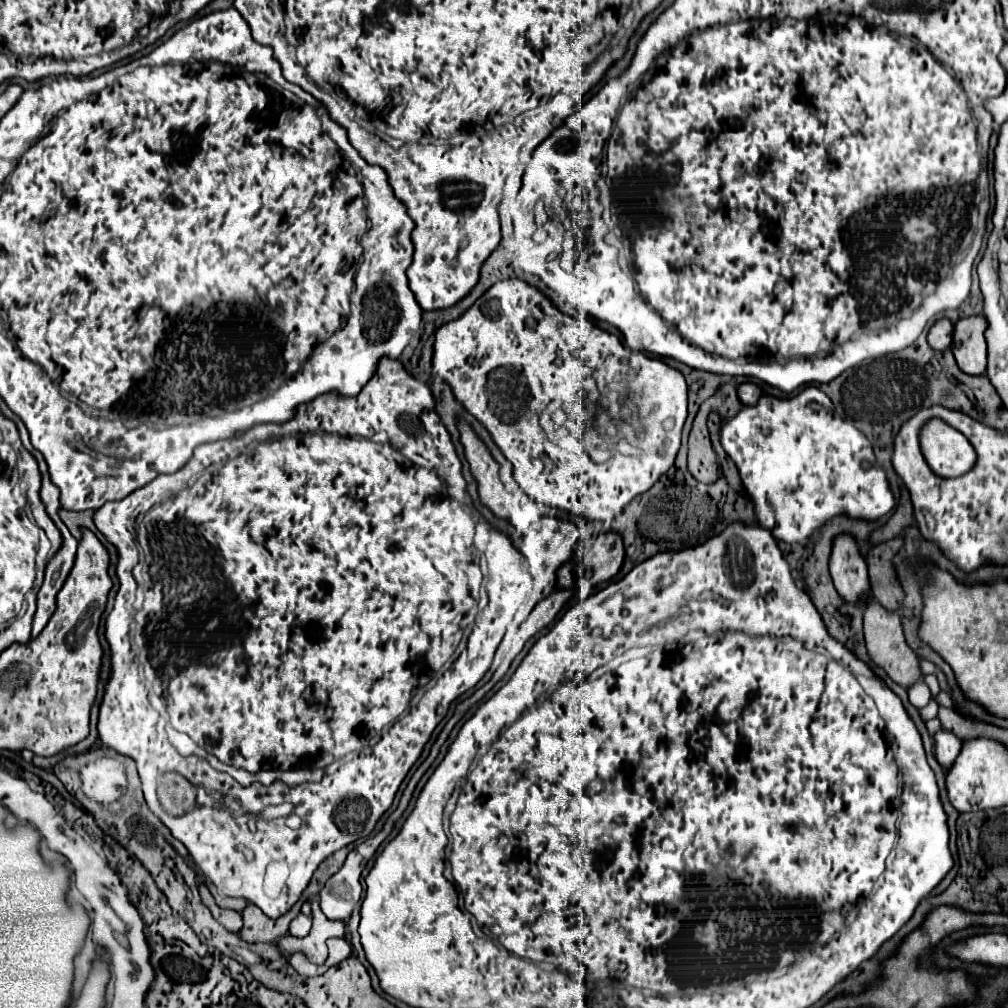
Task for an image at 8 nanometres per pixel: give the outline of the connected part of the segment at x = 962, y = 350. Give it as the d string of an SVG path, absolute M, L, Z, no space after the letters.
M970 316L962 318L954 326L954 342L952 354L960 370L966 374L984 374L986 372L986 340L984 340L986 320L984 316Z

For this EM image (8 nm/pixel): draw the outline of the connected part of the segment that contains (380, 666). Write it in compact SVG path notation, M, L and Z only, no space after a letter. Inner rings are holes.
M384 358L384 362L380 362L380 366L378 366L378 370L376 370L376 374L374 374L374 376L372 376L372 378L370 378L370 380L368 380L368 382L366 382L366 386L364 386L364 390L360 390L360 394L358 394L358 396L352 396L352 398L342 398L342 396L336 396L336 394L328 394L328 396L320 396L320 398L316 398L316 400L312 400L312 402L308 402L308 404L304 404L304 406L300 406L300 408L298 408L298 410L296 410L296 414L294 414L294 418L292 418L292 420L290 420L290 422L286 422L286 424L258 424L258 426L254 426L254 428L252 428L252 430L248 430L248 432L246 432L246 434L242 434L242 436L238 436L238 438L234 438L234 440L220 440L220 442L214 442L214 444L208 444L208 446L200 446L200 450L202 450L202 452L204 452L204 454L202 454L202 452L196 452L196 458L192 458L192 460L190 460L190 462L188 462L188 464L186 464L186 466L184 466L184 468L182 468L182 470L178 470L178 472L176 472L176 474L160 474L160 478L156 478L156 482L150 482L150 484L148 484L148 486L142 486L142 488L140 488L140 490L134 490L134 492L132 492L132 494L128 494L128 498L122 498L122 500L120 500L120 502L108 502L108 506L104 506L104 508L100 508L100 510L96 510L96 514L94 514L94 524L96 524L96 528L98 528L98 530L100 530L100 532L102 532L102 534L104 534L104 536L106 536L106 538L108 538L108 542L112 542L112 544L114 544L114 546L116 546L116 548L118 548L118 554L120 554L120 560L118 560L118 566L116 566L116 574L118 574L118 580L120 580L120 590L118 590L118 594L116 594L116 602L114 602L114 608L112 608L112 612L110 612L110 614L108 614L108 618L106 618L106 638L108 638L108 642L110 642L110 648L112 648L112 678L110 678L110 682L108 682L108 686L106 686L106 692L104 692L104 700L102 700L102 704L100 704L100 720L98 720L98 734L100 734L100 740L102 740L102 744L104 744L104 746L108 746L108 748L112 748L112 750L116 750L116 752L118 752L118 754L124 754L124 756L130 756L130 758L132 758L132 760L134 760L134 762L136 762L136 768L138 768L138 774L140 774L140 780L142 780L142 790L144 790L144 798L146 798L146 802L148 802L148 808L150 808L150 810L152 810L152 812L154 812L154 814L156 814L156 816L158 816L158 818L160 818L160 820L162 820L162 822L164 822L164 824L166 824L166 826L168 826L168 828L170 828L170 832L172 832L172 836L174 836L174 838L178 838L178 840L180 840L180 842L182 842L182 844L184 844L184 846L186 846L186 848L188 848L188 852L190 852L190 856L192 856L192 860L194 860L194 864L196 864L196 866L198 866L198 868L200 868L200 870L202 870L202 874L204 874L204 876L206 876L206 878L208 878L208 880L210 880L210 882L212 882L212 884L214 884L214 886L216 886L216 888L218 888L218 892L220 892L220 894L224 894L224 896L230 896L230 898L244 898L244 900L246 900L246 902L252 902L252 904L256 904L256 906L258 906L258 908L260 908L260 910L262 910L262 912L264 912L264 914L266 914L266 916L270 916L270 918L278 918L278 916L282 916L282 914L286 914L286 912L288 912L288 910L290 910L290 908L292 908L292 906L294 906L294 902L296 902L296 900L298 900L298 898L300 898L300 894L302 894L302 892L304 892L304 888L306 888L306 886L308 886L308 882L310 882L310 878L312 878L312 874L314 874L314 870L316 870L316 868L318 868L318 866L320 866L320 862L322 862L322 860L324 860L324 858L328 858L328 856L330 856L330 854L334 854L334 852L336 852L336 850L340 850L340 848L344 848L344 846L348 846L348 844L350 844L350 842L356 842L356 840L362 840L362 838L366 838L366 836L368 836L368 834L370 834L370 832L372 832L372 830L374 830L374 826L376 826L376 822L378 822L378 820L380 820L380 816L382 816L382 814L384 814L384 812L386 812L386 810L388 810L388 808L390 808L390 806L392 806L392 800L394 800L394 796L396 796L396 792L398 792L398 788L400 788L400 784L402 784L402 780L404 780L404 778L406 778L406 774L408 774L408 770L410 770L410 768L412 768L412 766L414 766L414 762L416 762L416 760L418 760L418 758L420 758L420 754L422 754L422 748L424 748L424 744L426 744L426 742L428 742L428 740L430 740L430 734L432 734L432 732L434 732L434 728L436 728L436 726L438 726L438 722L440 722L440 720L442 720L442 718L444 718L444 716L446 716L446 714L447 714L447 712L448 712L448 706L450 706L450 705L451 705L451 703L452 703L452 702L453 702L453 701L454 701L454 698L456 698L456 696L460 696L460 694L462 694L462 692L464 692L464 690L470 690L470 688L472 688L472 686L474 686L474 684L476 684L476 682L478 682L478 680L480 680L480 678L482 678L482 676L484 676L484 674L486 674L486 670L488 670L488 668L490 668L490 664L492 664L492 656L494 656L494 652L496 652L496 646L498 646L498 644L500 644L500 640L502 640L502 636L504 636L504 632L506 632L506 624L508 624L508 622L510 622L510 620L512 620L512 616L514 616L514 612L516 612L516 608L518 608L518 606L520 606L520 604L522 604L522 606L520 606L520 608L518 608L518 612L516 612L516 616L514 616L514 622L516 622L516 624L520 624L520 622L522 622L522 620L524 620L524 618L526 618L526 616L528 616L528 614L530 614L530 610L532 610L532 608L534 608L534 606L536 606L536 604L538 604L538 602L540 602L540 600L542 600L542 598L546 598L546 596L548 596L548 594L550 594L550 592L552 592L552 590L554 590L554 588L556 588L556 570L558 570L558 568L560 568L560 566L562 566L562 564L564 564L564 562L568 562L568 558L572 558L572 554L574 554L574 546L576 546L576 542L574 542L574 544L560 544L560 546L552 546L552 548L544 548L544 546L548 546L548 544L550 544L550 540L548 540L548 536L550 536L550 534L554 534L554 532L556 532L556 530L558 530L558 532L560 532L560 530L564 530L564 528L562 528L562 524L564 524L564 522L562 522L562 520L556 520L556 518L542 518L542 520L540 520L540 522L536 522L536 524L530 524L530 528L532 528L532 530L528 530L528 544L526 544L526 542L522 542L522 546L520 546L520 552L522 552L522 554L524 554L524 556L526 556L526 560L524 560L524 556L522 556L522 554L520 554L520 552L518 552L518 550L516 550L516 548L514 548L514 546L512 546L512 542L510 542L510 540L508 540L508 536L504 536L504 534L502 534L502 532L496 532L496 530L494 530L494 528L490 528L490 526L488 526L488 522L484 522L484 520L480 520L480 522L478 522L478 528L476 528L476 536L474 536L474 522L472 522L472 518L470 518L470 516L468 516L468 514L466 514L466 512L464 512L464 510L462 510L462 508L460 508L460 504L458 504L458 502L456 502L456 500L457 500L457 501L459 501L459 502L461 502L461 503L463 503L463 502L464 502L464 504L466 504L466 503L467 503L467 502L468 502L468 500L467 500L467 497L468 497L468 496L467 496L467 491L466 491L466 488L467 488L467 482L466 482L466 481L465 481L465 479L464 479L464 477L463 477L463 474L462 474L462 464L460 464L460 460L458 460L458 456L456 456L456 452L454 452L454 446L452 446L452 440L450 440L450 434L448 434L448 432L446 432L446 428L444 428L444 424L442 424L442 422L440 422L440 418L438 418L438 414L436 414L436 410L434 410L434 398L432 398L432 392L430 392L430 388L428 388L428 386L426 386L426 384L424 384L424 382L418 382L418 380L416 380L416 378L412 378L412 376L410 376L410 374L408 374L408 372L406 372L406 370L404 370L404 366L402 366L402 362L400 362L400 360L388 360L388 358ZM140 514L142 514L142 522L140 522L140 524L138 524L138 526L140 526L140 528L138 528L138 542L140 542L140 548L142 548L142 552L144 552L144 606L142 606L142 610L140 610L140 612L138 612L138 614L136 614L136 610L135 610L135 609L134 609L134 608L133 608L133 603L134 603L134 602L135 602L135 599L136 599L136 591L137 591L137 588L138 588L138 584L137 584L137 581L136 581L136 579L135 579L135 578L134 578L134 576L132 576L132 570L134 570L134 568L135 568L135 566L136 566L136 564L138 564L138 558L136 558L136 538L134 538L134 532L136 532L136 522L138 522L138 516L140 516ZM472 538L474 538L474 544L473 544L473 545L474 545L474 547L475 547L475 548L476 548L476 550L477 550L477 551L478 551L478 552L479 552L479 554L480 554L480 566L478 566L478 562L476 562L476 556L474 556L474 548L472 548ZM536 558L538 558L538 562L540 562L540 564L542 564L542 562L548 562L548 568L550 568L550 570L554 570L554 580L548 580L548 578L544 578L544 566L540 566L540 568L536 568L536 564L538 564L538 562L534 562L534 560L536 560ZM476 602L477 602L477 606L478 606L478 608L479 608L479 612L478 612L478 616L476 616L476 622L474 622L474 623L472 623L472 624L471 624L471 625L470 625L470 626L468 626L468 627L467 627L467 628L466 628L466 624L464 624L464 620L466 620L466 616L468 616L468 610L470 610L470 608L474 608L474 606L476 606ZM135 614L136 614L136 650L135 650L135 651L134 651L134 650L132 650L132 646L130 646L130 638L128 638L128 634L129 634L129 632L130 632L130 624L131 624L131 622L132 622L132 621L133 621L133 620L134 620L134 617L135 617ZM463 638L465 638L465 639L467 639L467 638L468 638L468 640L466 640L466 646L464 646L464 650L462 650L462 652L460 652L460 654L458 654L458 658L456 658L456 660L454 660L454 662L452 662L452 664L450 664L450 670L446 670L446 672L444 672L444 674L442 674L442 678L438 678L438 682L436 682L436 686L434 686L434 688L432 688L432 690L428 690L428 692L426 692L426 694L424 694L424 696L422 696L422 698L420 698L420 700L418 700L418 704L416 704L416 706L414 706L414 708L410 708L410 710L408 710L408 714L404 714L404 716L402 716L402 712L404 712L404 710L406 710L406 708L408 708L408 704L410 704L410 700L412 700L412 698L414 698L414 694L416 694L416 692L418 692L418 688L420 688L420 686L424 686L424 684L426 684L426 682L428 682L428 674L430 674L430 672L436 672L436 670L440 670L440 668L442 668L442 664L444 664L444 662L446 662L446 660L448 660L448 658L450 658L450 656L452 656L452 654L454 654L454 650L456 650L456 646L458 646L458 644L460 644L460 642L461 642L461 640L462 640L462 639L463 639ZM135 657L136 657L136 658L138 658L138 662L140 662L140 666L142 666L142 668L144 668L144 670L150 670L150 672L152 672L152 674L156 674L156 677L155 677L155 676L154 676L154 677L153 677L153 675L145 675L145 676L146 676L146 677L148 677L148 679L146 679L146 678L143 678L143 677L145 677L145 676L144 676L144 675L142 675L142 676L140 676L140 672L138 672L138 666L136 666L136 662L134 662L134 658L135 658ZM148 692L149 692L149 694L150 694L150 696L151 696L151 697L155 697L155 696L156 696L156 697L157 697L157 696L158 696L158 697L164 697L164 700L166 700L166 712L168 712L168 716L170 716L170 722L172 722L172 726L174 726L174 728L176 728L176 730L172 730L172 726L168 726L168 730L164 730L164 726L166 726L166 720L164 720L164 718L160 718L160 716L158 716L158 712L156 712L156 710L154 710L154 708L152 708L152 706L150 706L150 700L148 700ZM348 752L360 752L360 754L358 754L358 756L356 756L356 758L354 758L354 760L350 760L350 762L346 762L346 764L344 764L344 766L340 766L340 768L338 768L338 772L334 772L334 774L326 774L326 776L324 776L324 778L322 778L322 774L324 774L324 772L322 772L322 770L320 770L320 768L296 768L296 770L260 770L260 768L292 768L292 766L312 766L312 764L324 764L324 766L326 766L326 764L330 764L330 762L334 762L334 760L338 760L338 758L344 758L344 756L346 756L346 754L348 754ZM164 772L176 772L176 774L182 774L182 776L184 776L184 778L186 778L186 780L190 780L190 784L192 784L192 786L194 786L194 790L196 790L196 804L194 804L194 808L192 808L192 810L188 810L188 812L186 812L186 814L182 814L182 816L172 816L172 814L168 814L168 812L166 812L166 810L164 810L164 808L162 808L162 804L160 804L160 802L158 802L158 792L156 792L156 790L158 790L158 778L160 778L160 774L164 774ZM214 800L222 800L222 802L226 802L226 804L228 804L228 810L224 810L224 812L216 812L216 810L214 810L214 808L212 808L212 802L214 802ZM284 800L286 800L286 802L292 802L292 804L296 804L296 810L294 810L294 814L298 814L298 816L300 816L300 818L302 818L302 828L298 828L298 830L285 830L285 820L283 820L283 819L280 819L280 818L276 818L276 820L275 820L275 823L269 823L269 822L266 822L266 821L263 821L263 820L258 820L258 821L257 821L257 824L256 824L256 828L257 828L257 829L256 829L256 832L252 832L252 830L250 830L250 829L249 829L249 827L248 827L248 825L247 825L247 822L248 822L248 819L249 819L249 817L243 817L243 813L244 813L244 814L252 814L252 812L258 812L258 810L262 810L262 808L264 808L264 806L268 806L268 804L282 804L282 802L284 802ZM272 860L284 860L284 862L286 862L286 864L290 864L290 878L288 878L288 882L286 882L286 886L284 886L284 890L282 890L282 892L280 892L280 896L278 896L278 898L268 898L268 896L266 896L266 894L264 894L264 890L262 890L262 878L264 878L264 868L266 868L266 866L268 866L268 862L272 862Z

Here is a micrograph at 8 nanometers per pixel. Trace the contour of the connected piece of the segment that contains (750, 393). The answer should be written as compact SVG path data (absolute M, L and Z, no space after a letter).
M746 382L746 384L740 384L738 394L740 394L740 402L742 402L744 406L752 406L752 404L758 402L758 398L760 398L762 392L760 392L760 388L758 388L756 384Z

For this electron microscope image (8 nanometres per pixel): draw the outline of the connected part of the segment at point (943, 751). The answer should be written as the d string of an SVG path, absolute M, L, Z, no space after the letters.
M942 730L934 736L934 742L936 742L936 760L942 766L952 766L954 758L960 752L960 740L952 732Z

